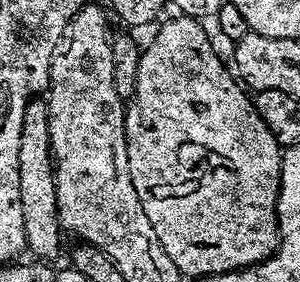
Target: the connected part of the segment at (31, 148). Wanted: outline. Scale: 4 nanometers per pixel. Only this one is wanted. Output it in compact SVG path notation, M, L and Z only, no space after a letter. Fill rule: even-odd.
M34 97L26 106L24 129L20 135L20 205L24 209L26 246L38 261L54 261L62 251L64 232L58 220L55 166L50 149L50 109L45 98Z

